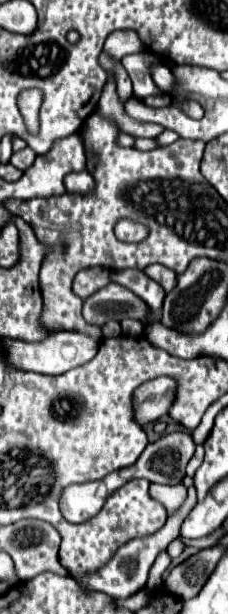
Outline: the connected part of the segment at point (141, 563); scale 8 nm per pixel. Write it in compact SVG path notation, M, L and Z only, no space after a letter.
M191 486L189 488L189 496L187 496L185 504L181 506L181 510L175 516L167 518L165 526L159 532L155 532L155 534L151 534L147 538L135 538L133 542L123 544L121 550L117 550L117 554L97 574L91 574L87 578L87 586L93 588L93 590L99 590L99 592L105 592L109 596L115 596L115 598L129 598L131 594L139 592L145 586L145 582L147 582L147 576L149 576L149 570L151 570L151 564L153 564L155 556L163 548L167 548L171 540L175 540L179 536L179 526L181 526L181 522L185 520L185 516L191 512L191 508L195 504L197 504L197 496L195 496L195 488Z

